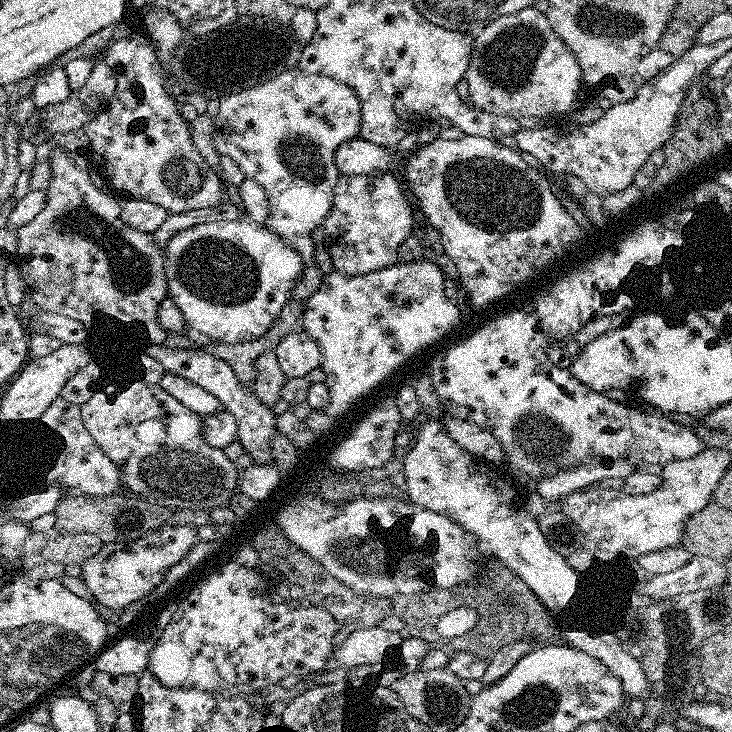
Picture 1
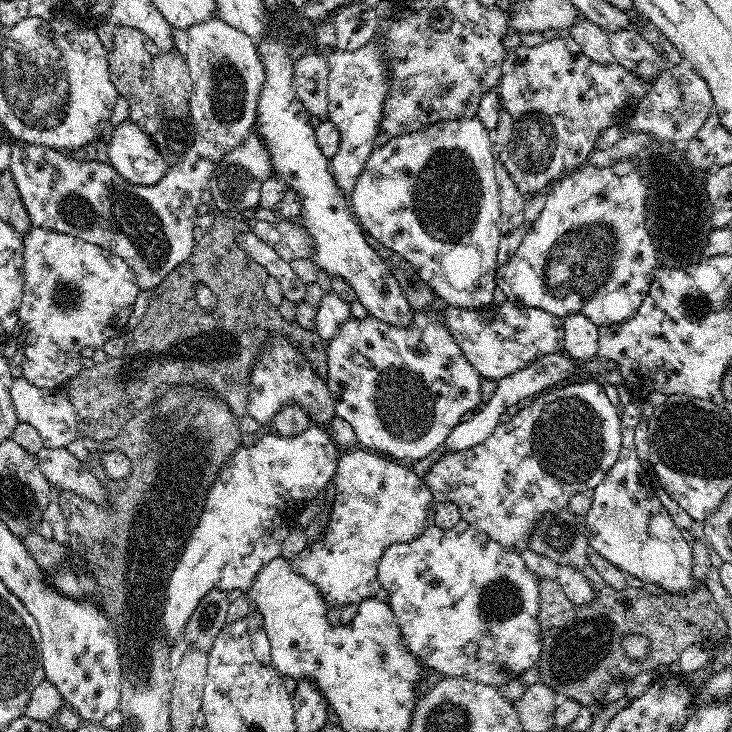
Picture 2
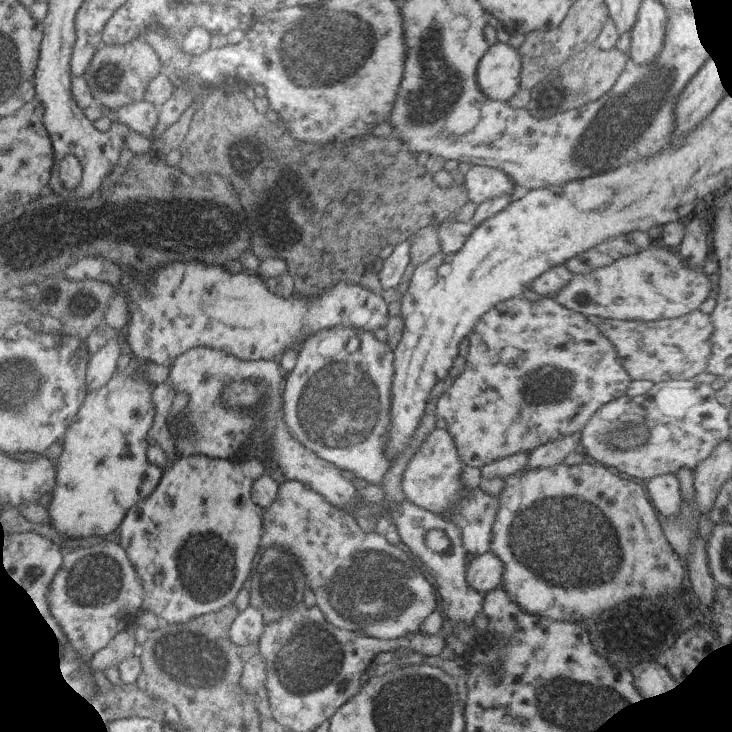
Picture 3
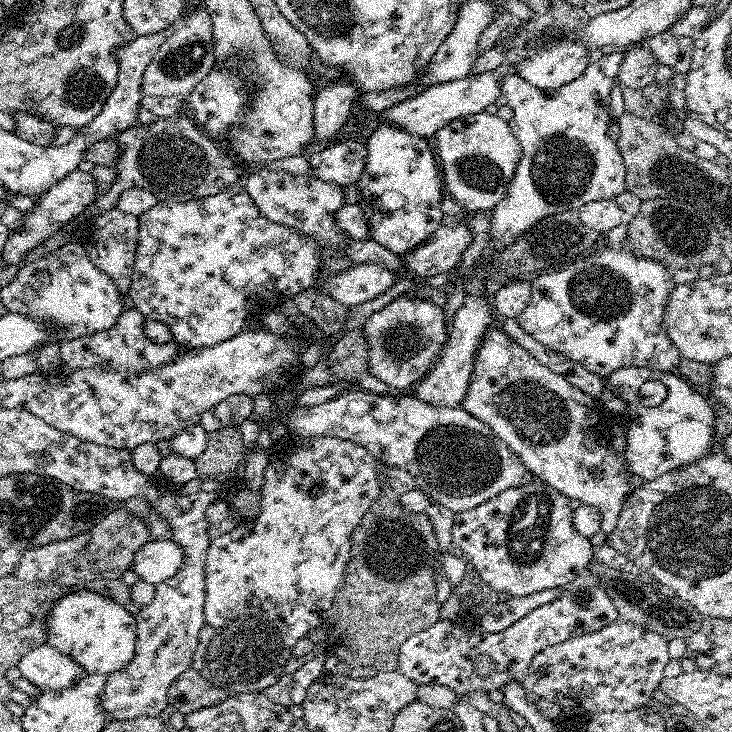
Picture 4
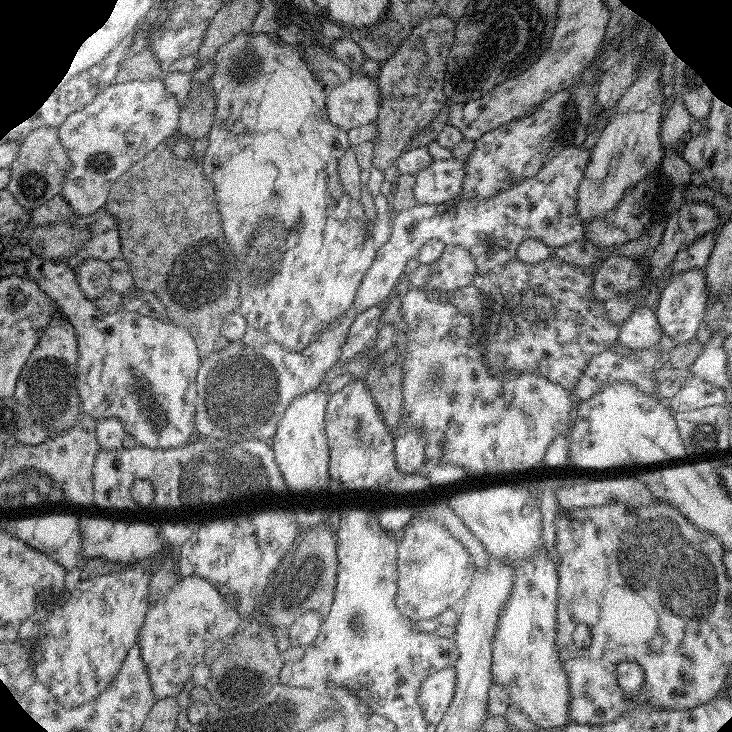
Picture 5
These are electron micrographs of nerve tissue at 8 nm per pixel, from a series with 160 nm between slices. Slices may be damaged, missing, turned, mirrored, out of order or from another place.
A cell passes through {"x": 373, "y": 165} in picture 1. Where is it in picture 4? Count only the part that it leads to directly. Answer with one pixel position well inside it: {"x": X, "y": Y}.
{"x": 423, "y": 115}

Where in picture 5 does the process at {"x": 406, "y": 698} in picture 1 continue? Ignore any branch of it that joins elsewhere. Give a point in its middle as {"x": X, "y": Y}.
{"x": 36, "y": 173}

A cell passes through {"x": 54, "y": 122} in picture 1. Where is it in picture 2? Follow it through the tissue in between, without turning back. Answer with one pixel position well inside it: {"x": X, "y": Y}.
{"x": 593, "y": 41}

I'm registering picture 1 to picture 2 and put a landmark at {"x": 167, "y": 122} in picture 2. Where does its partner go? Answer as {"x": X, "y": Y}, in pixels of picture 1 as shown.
{"x": 102, "y": 530}

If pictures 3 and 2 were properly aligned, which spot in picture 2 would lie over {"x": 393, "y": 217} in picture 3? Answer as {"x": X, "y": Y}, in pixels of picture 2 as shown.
{"x": 243, "y": 267}

